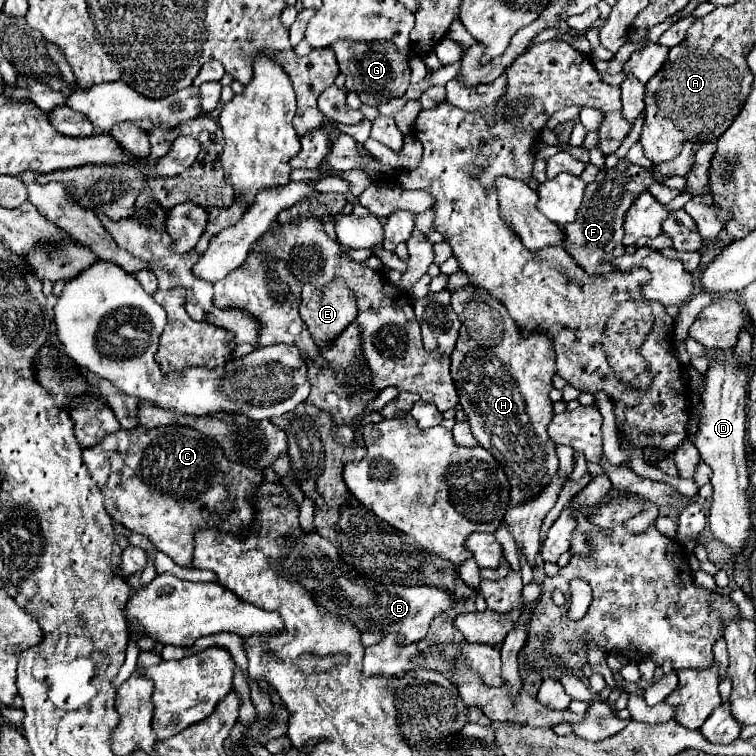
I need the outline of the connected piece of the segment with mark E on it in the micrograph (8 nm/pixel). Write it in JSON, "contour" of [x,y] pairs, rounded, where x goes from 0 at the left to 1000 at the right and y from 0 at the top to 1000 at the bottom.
{"contour":[[[409,376],[401,381],[398,421],[422,460],[433,463],[470,418],[472,405],[467,402],[467,389],[454,376],[435,376],[430,386],[419,386]]]}

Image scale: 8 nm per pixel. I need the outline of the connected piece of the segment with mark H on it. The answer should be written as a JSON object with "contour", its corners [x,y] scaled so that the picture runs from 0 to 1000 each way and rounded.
{"contour":[[[610,381],[610,384],[599,386],[599,389],[597,389],[597,405],[599,405],[599,410],[602,410],[602,415],[604,415],[607,426],[610,426],[607,447],[604,447],[602,463],[599,463],[599,468],[597,468],[597,500],[599,500],[599,508],[602,508],[604,521],[607,521],[607,534],[610,534],[615,550],[618,550],[618,556],[620,556],[620,561],[623,561],[623,571],[626,571],[626,577],[631,579],[634,590],[639,590],[642,595],[647,595],[647,598],[652,601],[652,606],[660,611],[660,616],[665,619],[665,624],[671,627],[673,640],[676,640],[676,669],[684,669],[687,664],[710,656],[710,653],[729,638],[729,632],[731,632],[734,624],[737,624],[734,585],[731,585],[731,582],[726,579],[726,574],[724,574],[724,563],[726,563],[726,558],[731,556],[731,532],[726,529],[726,516],[731,513],[729,500],[731,500],[731,495],[734,495],[731,452],[729,452],[724,444],[718,444],[718,442],[702,442],[702,444],[697,444],[697,447],[689,447],[689,444],[687,444],[687,434],[684,434],[684,429],[679,426],[679,421],[673,418],[673,413],[668,410],[668,405],[665,405],[660,397],[652,397],[652,392],[647,392],[644,386],[636,386],[636,381],[634,381],[634,384],[628,384],[628,381]]]}

